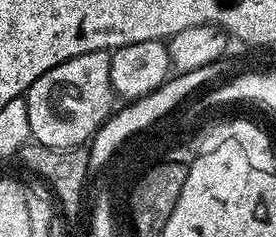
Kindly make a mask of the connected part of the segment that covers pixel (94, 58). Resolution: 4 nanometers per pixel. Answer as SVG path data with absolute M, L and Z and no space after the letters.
M88 51L55 65L32 83L24 100L32 142L55 149L88 144L115 111L110 52Z

